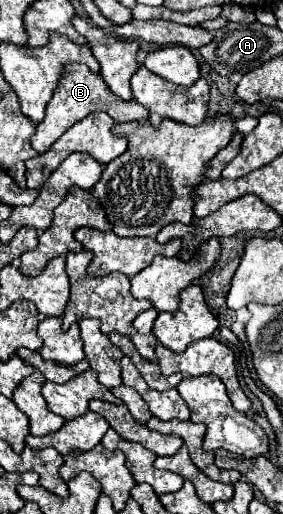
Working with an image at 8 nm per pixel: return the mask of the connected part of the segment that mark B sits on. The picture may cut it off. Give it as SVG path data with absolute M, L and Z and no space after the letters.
M66 65L66 73L64 79L60 81L58 89L54 91L52 101L46 107L46 117L42 123L36 125L36 135L32 137L32 147L36 147L36 151L46 153L56 139L66 133L74 123L82 121L86 115L90 115L92 111L106 111L116 123L130 123L130 121L146 121L150 117L148 109L142 107L136 101L120 101L118 95L114 95L108 85L104 83L104 79L98 73L92 73L86 65Z

